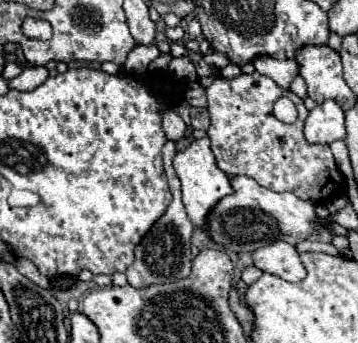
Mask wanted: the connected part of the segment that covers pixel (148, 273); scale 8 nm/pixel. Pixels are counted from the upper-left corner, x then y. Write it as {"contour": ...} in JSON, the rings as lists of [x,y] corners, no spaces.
{"contour":[[[167,140],[163,146],[163,164],[167,182],[173,194],[173,202],[169,204],[167,212],[151,226],[151,230],[143,236],[139,246],[135,248],[135,262],[127,268],[127,280],[133,288],[145,288],[153,284],[165,284],[165,282],[179,282],[181,278],[187,278],[191,274],[191,234],[193,234],[193,222],[187,218],[183,202],[181,202],[181,188],[179,178],[175,176],[175,170],[171,166],[171,160],[175,156],[175,142]]]}

